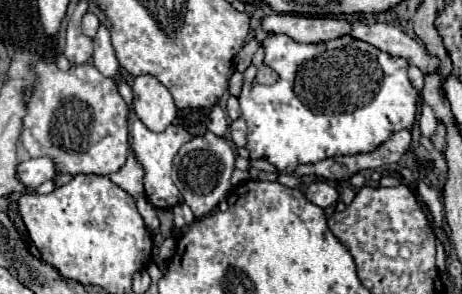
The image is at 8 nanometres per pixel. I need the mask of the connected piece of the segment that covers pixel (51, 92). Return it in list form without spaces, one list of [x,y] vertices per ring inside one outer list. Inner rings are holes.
[[[37,62],[35,66],[37,72],[37,84],[33,88],[31,100],[29,100],[29,110],[27,116],[23,120],[25,128],[21,134],[21,142],[25,146],[25,150],[29,152],[31,158],[39,158],[39,156],[49,156],[55,162],[57,174],[101,174],[101,176],[109,176],[113,172],[117,172],[125,160],[127,160],[127,152],[129,152],[129,116],[127,116],[127,106],[123,102],[123,98],[117,92],[117,86],[111,78],[103,76],[91,62],[81,64],[81,66],[71,66],[67,72],[59,70],[53,62]],[[53,120],[61,120],[61,144],[55,140],[55,132],[53,132]]]

